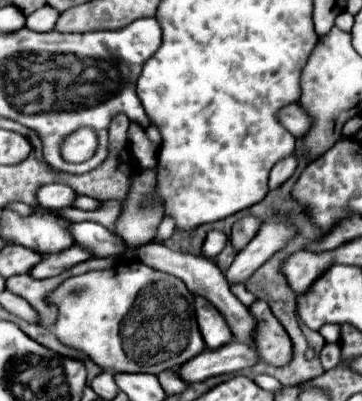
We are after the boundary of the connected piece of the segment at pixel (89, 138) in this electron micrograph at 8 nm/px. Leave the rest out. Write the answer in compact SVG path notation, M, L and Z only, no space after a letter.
M80 128L70 134L62 144L62 156L66 162L84 162L96 150L96 134L90 128Z

